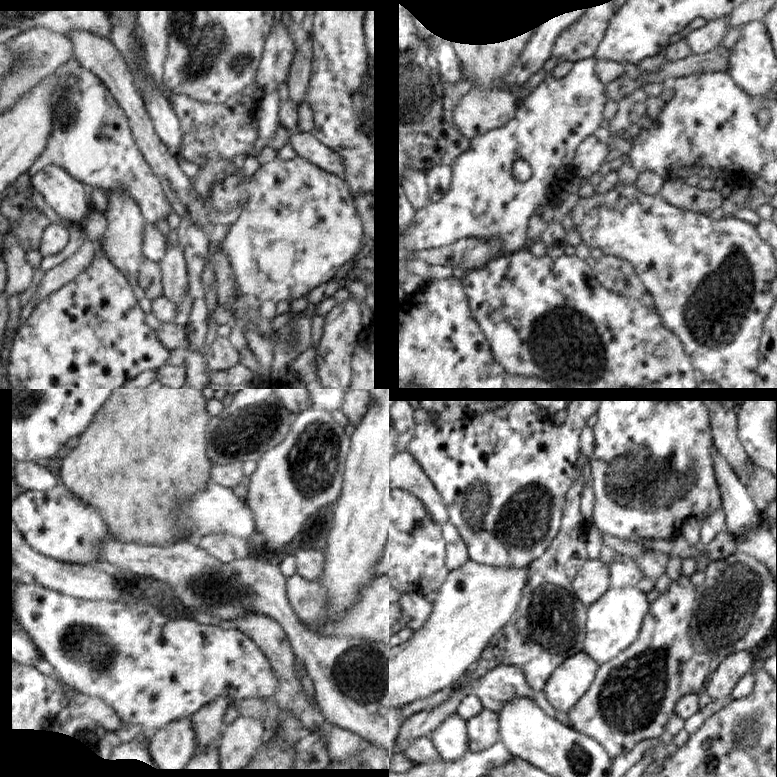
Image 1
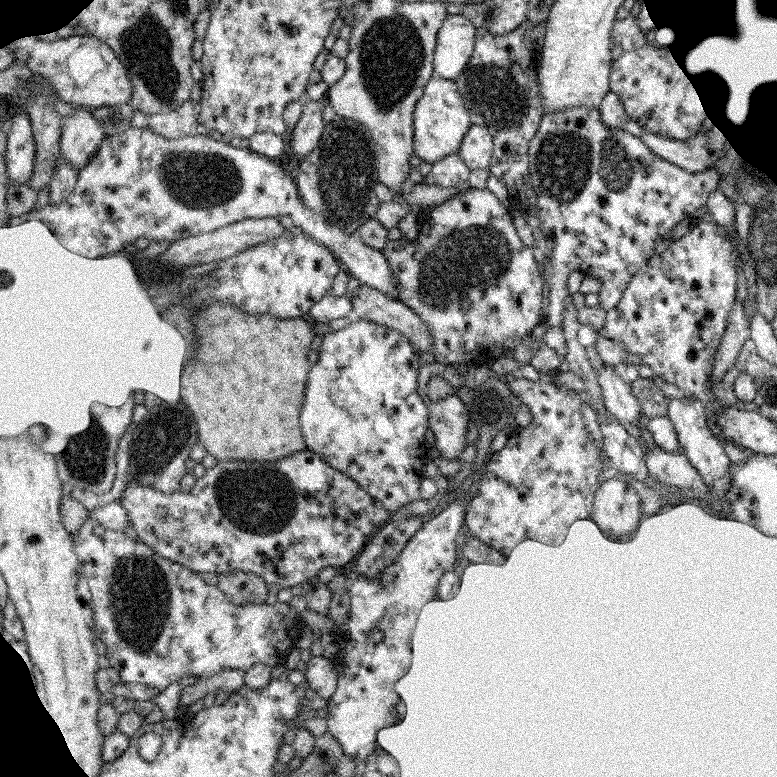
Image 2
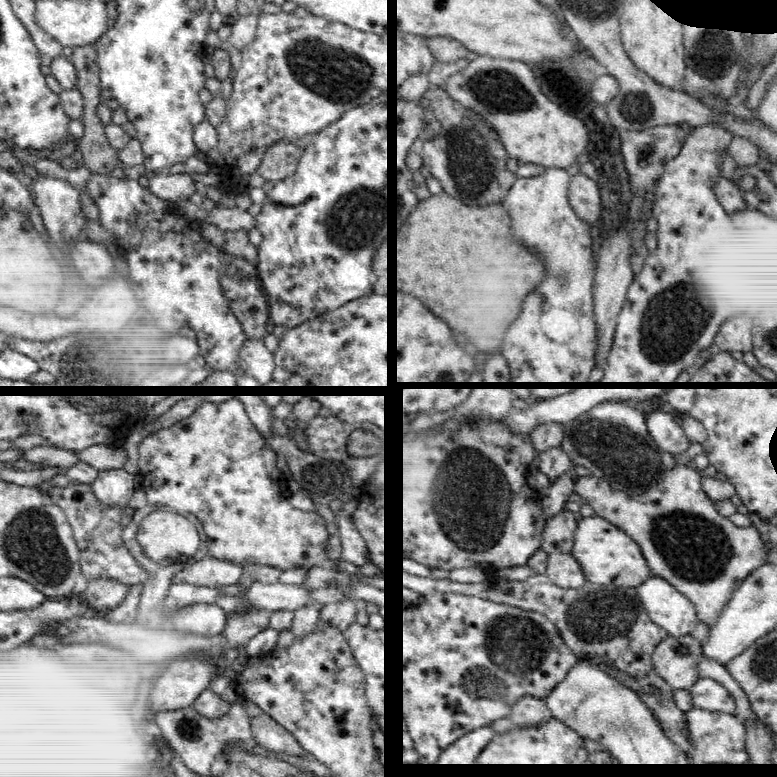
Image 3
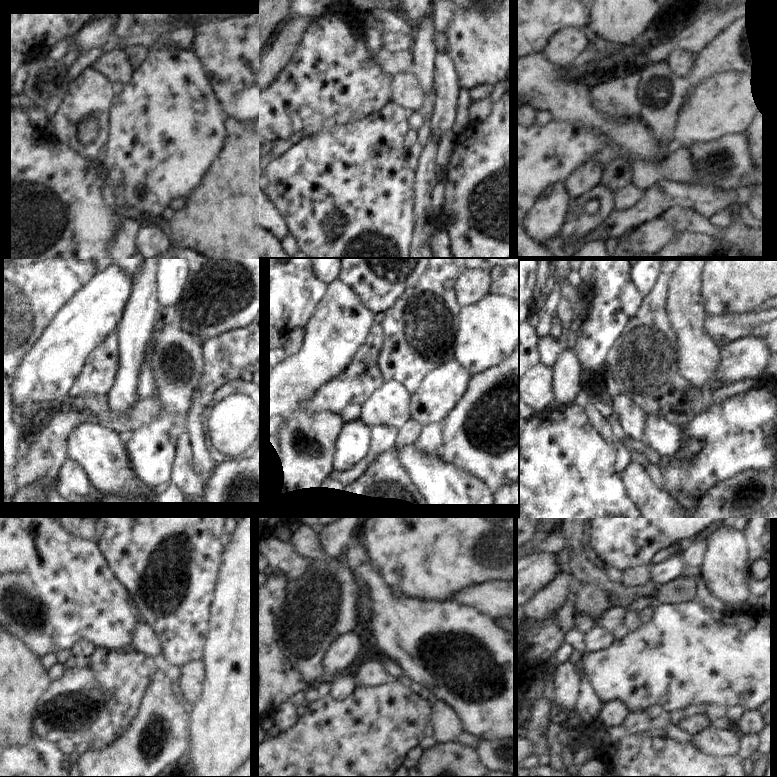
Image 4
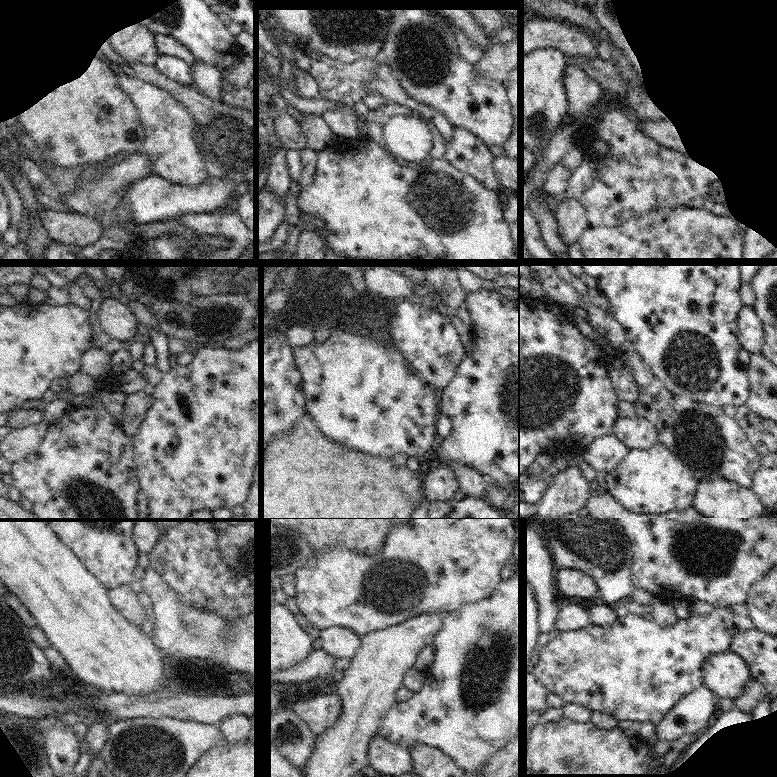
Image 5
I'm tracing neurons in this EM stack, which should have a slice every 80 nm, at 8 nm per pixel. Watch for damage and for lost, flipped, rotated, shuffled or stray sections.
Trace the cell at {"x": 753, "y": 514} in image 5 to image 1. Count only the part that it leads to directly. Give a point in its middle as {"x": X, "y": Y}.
{"x": 572, "y": 681}

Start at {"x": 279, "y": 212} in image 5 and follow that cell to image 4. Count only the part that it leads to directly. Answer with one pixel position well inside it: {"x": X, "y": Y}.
{"x": 666, "y": 439}

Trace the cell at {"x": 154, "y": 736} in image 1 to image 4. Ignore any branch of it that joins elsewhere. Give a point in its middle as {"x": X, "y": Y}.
{"x": 548, "y": 215}

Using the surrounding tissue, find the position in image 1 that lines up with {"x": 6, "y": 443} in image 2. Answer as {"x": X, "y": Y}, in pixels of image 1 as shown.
{"x": 379, "y": 499}

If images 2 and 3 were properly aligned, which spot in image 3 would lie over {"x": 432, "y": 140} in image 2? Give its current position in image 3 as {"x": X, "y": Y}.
{"x": 596, "y": 536}

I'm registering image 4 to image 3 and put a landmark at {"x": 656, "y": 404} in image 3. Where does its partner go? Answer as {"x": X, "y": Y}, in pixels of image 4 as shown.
{"x": 369, "y": 642}

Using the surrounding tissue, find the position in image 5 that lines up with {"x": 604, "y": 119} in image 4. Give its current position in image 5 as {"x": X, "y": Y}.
{"x": 345, "y": 726}

